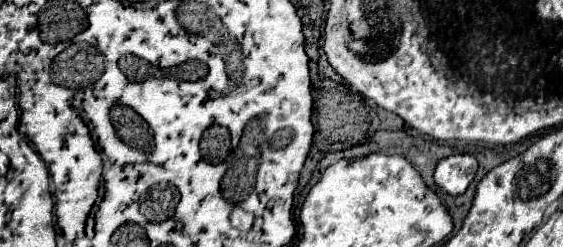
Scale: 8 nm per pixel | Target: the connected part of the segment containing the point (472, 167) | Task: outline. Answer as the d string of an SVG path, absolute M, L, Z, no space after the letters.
M450 155L438 163L434 181L442 191L450 195L462 195L474 181L476 169L478 161L474 155Z

